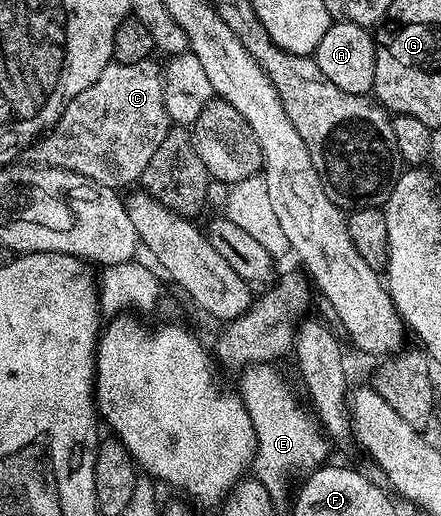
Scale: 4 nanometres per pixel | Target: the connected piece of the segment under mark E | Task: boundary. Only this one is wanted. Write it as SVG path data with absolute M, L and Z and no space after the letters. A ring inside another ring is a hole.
M255 365L252 366L252 373L253 382L249 385L249 394L246 392L243 397L257 436L257 455L253 459L251 469L263 487L272 495L277 495L284 487L288 473L293 473L296 469L312 471L326 464L328 457L325 456L329 451L325 447L326 438L318 422L310 416L307 409L305 414L304 407L289 390L288 383L273 367Z

